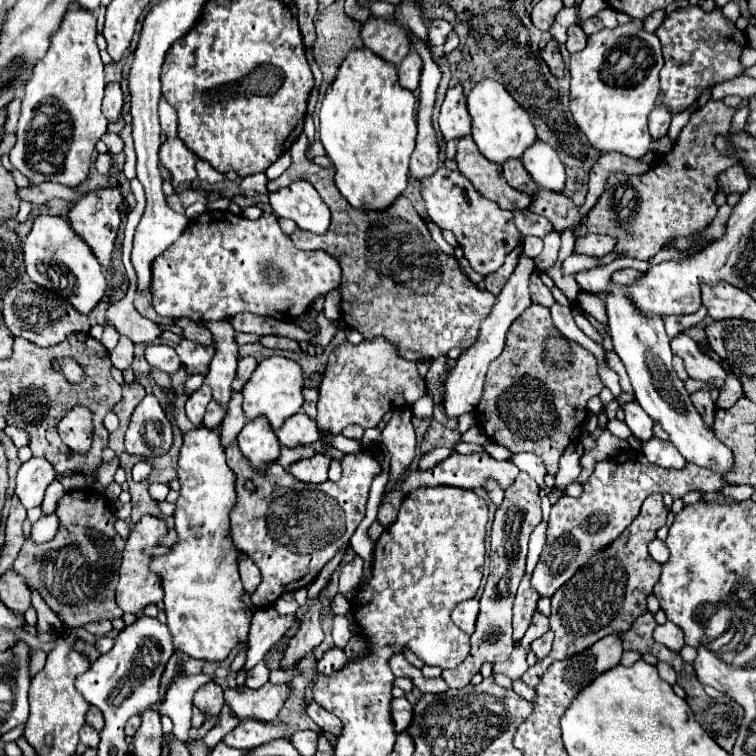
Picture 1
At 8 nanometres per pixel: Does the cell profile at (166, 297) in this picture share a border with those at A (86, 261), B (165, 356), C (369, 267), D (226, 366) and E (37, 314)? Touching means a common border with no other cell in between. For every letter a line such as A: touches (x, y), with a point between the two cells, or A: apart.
A: apart
B: apart
C: touches (324, 251)
D: touches (217, 319)
E: apart

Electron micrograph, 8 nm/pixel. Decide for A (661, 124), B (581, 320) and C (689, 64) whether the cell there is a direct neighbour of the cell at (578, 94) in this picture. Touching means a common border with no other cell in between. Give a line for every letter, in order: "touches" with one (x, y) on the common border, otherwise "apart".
A: touches (647, 121)
B: apart
C: touches (662, 66)

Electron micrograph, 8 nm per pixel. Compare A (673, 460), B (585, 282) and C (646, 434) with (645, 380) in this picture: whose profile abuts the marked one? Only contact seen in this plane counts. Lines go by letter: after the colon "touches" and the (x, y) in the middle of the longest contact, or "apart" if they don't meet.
A: touches (677, 449)
B: touches (608, 288)
C: touches (645, 411)

